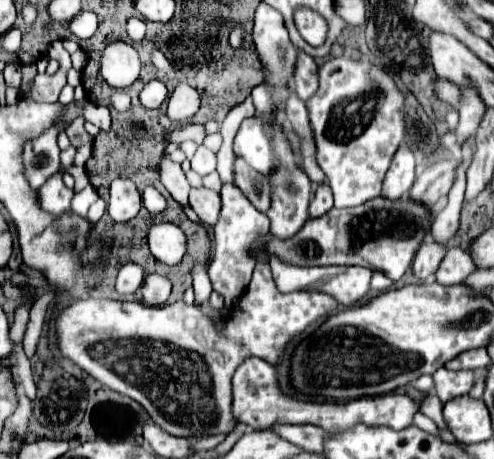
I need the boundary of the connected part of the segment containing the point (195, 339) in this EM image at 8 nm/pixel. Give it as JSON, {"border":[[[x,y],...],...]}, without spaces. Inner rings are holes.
{"border":[[[259,260],[255,270],[253,270],[252,278],[247,286],[245,294],[241,296],[241,300],[237,302],[237,308],[231,308],[231,312],[227,314],[225,318],[225,324],[219,328],[209,316],[201,314],[201,310],[197,310],[197,306],[187,306],[183,300],[171,304],[171,306],[145,306],[143,302],[115,302],[115,300],[109,300],[109,298],[87,298],[87,300],[77,300],[73,302],[71,306],[63,308],[61,312],[57,312],[55,316],[55,332],[57,332],[57,348],[61,352],[63,358],[69,358],[73,360],[75,364],[81,366],[81,370],[89,372],[95,380],[103,382],[105,386],[109,386],[111,390],[119,392],[119,394],[125,394],[129,398],[133,398],[135,402],[139,402],[147,414],[151,416],[153,422],[157,422],[165,432],[173,434],[173,436],[189,436],[193,434],[195,438],[203,438],[205,434],[219,434],[219,432],[231,432],[233,426],[235,426],[235,418],[231,414],[231,376],[233,372],[237,370],[237,366],[241,366],[241,362],[245,358],[251,358],[251,356],[257,356],[257,358],[263,358],[267,360],[269,364],[279,364],[281,362],[281,356],[287,348],[289,342],[301,338],[311,326],[315,326],[323,316],[329,316],[329,314],[335,314],[337,312],[337,306],[339,302],[329,296],[329,294],[323,294],[323,292],[313,292],[313,290],[303,290],[303,292],[281,292],[277,286],[275,286],[275,280],[271,276],[271,268],[269,268],[269,262],[267,260]]]}

